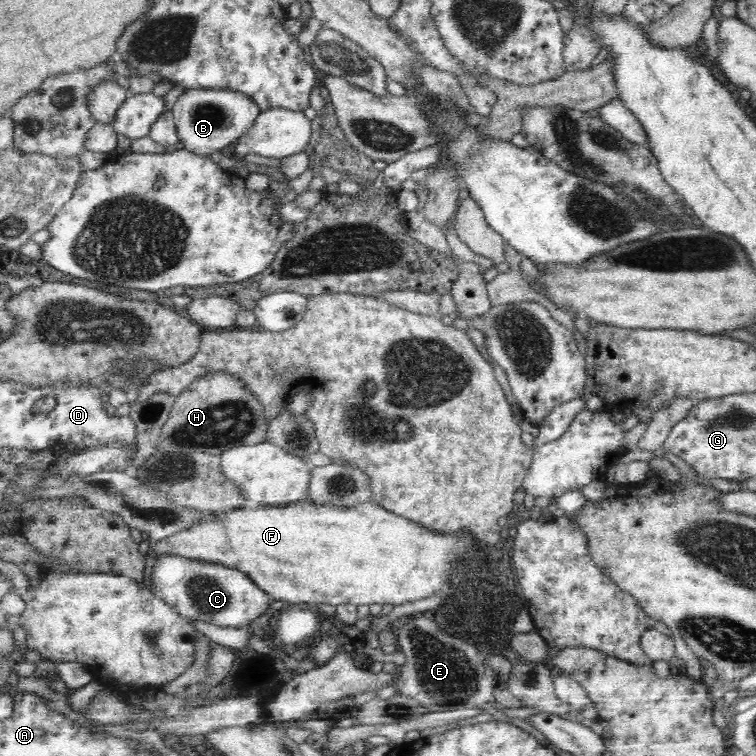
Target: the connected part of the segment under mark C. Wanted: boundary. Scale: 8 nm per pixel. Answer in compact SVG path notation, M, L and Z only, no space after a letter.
M162 554L156 557L150 576L150 590L162 599L170 608L174 609L183 619L187 621L204 621L218 627L240 629L244 624L250 625L270 604L270 598L260 590L246 574L233 568L226 568L221 564L209 564L201 560L189 560L180 556Z

